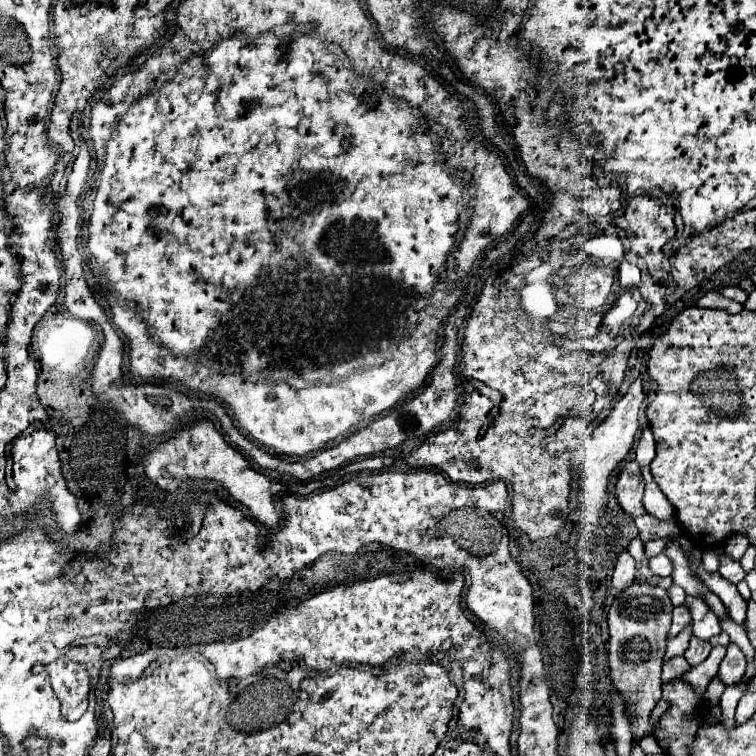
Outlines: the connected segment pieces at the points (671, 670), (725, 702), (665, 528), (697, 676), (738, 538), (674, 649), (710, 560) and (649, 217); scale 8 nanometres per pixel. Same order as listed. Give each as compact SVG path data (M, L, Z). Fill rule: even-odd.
M674 657L672 661L664 663L664 667L662 667L662 681L670 683L670 681L676 681L676 679L682 679L682 675L688 669L690 669L690 665L686 663L684 657Z
M738 683L734 687L726 687L722 699L720 699L720 707L722 707L722 723L724 727L734 727L736 721L734 721L734 711L736 711L736 703L738 699L744 695L744 687L746 683Z
M642 515L642 517L636 517L636 525L644 543L660 537L666 537L666 539L676 537L682 533L682 527L674 517L668 521L660 521L654 515Z
M714 647L708 655L708 659L704 663L700 663L698 667L690 669L684 677L684 683L690 685L700 699L704 699L704 693L706 693L706 687L708 683L716 677L718 673L718 667L720 667L720 661L724 659L724 653L726 653L726 647Z
M732 535L726 543L724 543L724 547L726 547L726 551L730 553L730 555L738 555L738 559L744 555L744 551L748 549L748 539L746 539L746 535Z
M692 627L684 629L678 637L670 637L670 639L668 639L668 649L666 649L664 659L672 659L674 655L682 655L682 653L686 651L686 647L688 647L690 635L692 635Z
M714 549L704 551L704 555L702 555L702 565L704 565L704 569L708 569L708 571L718 571L718 553L716 553Z
M636 197L630 199L626 211L632 213L630 249L640 257L646 256L646 247L663 247L676 234L670 197L664 197L664 203L656 197Z

